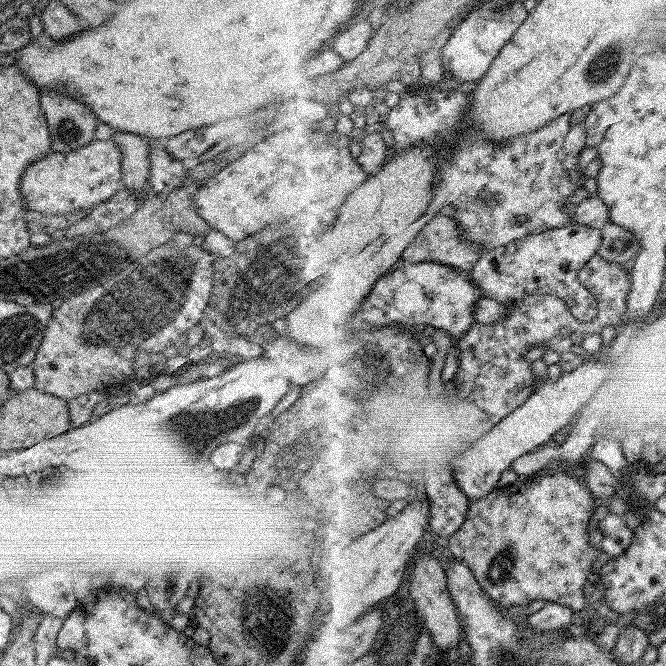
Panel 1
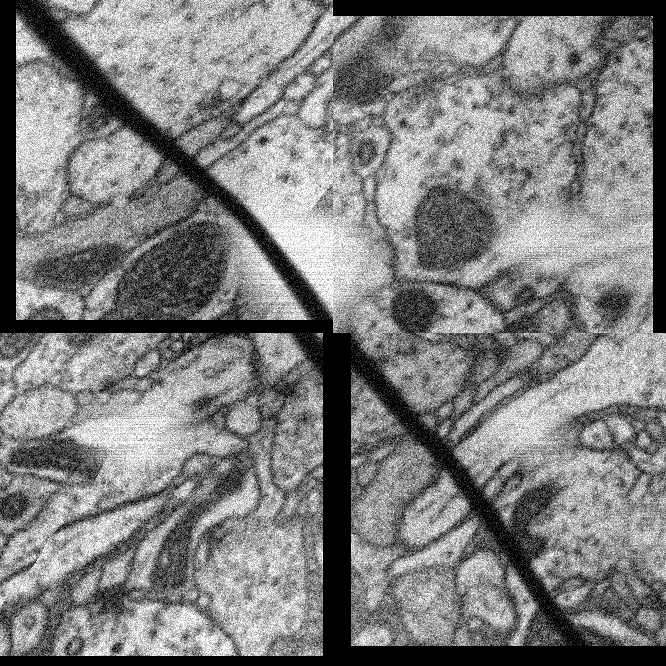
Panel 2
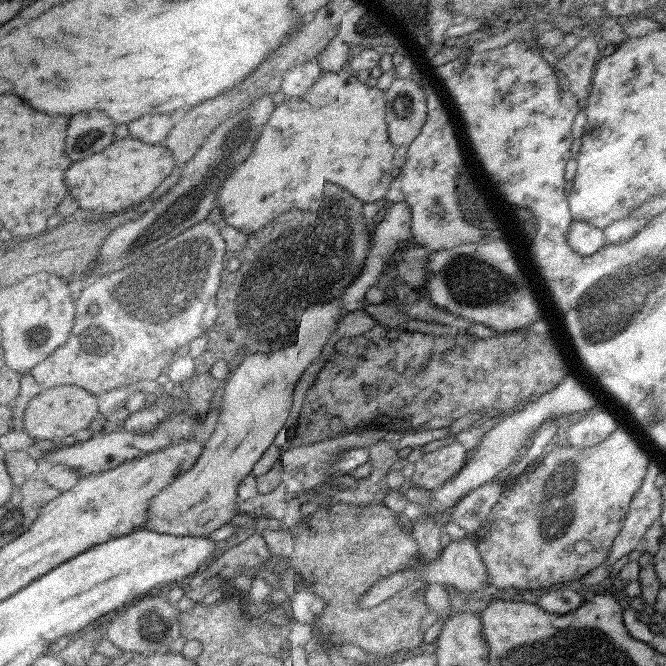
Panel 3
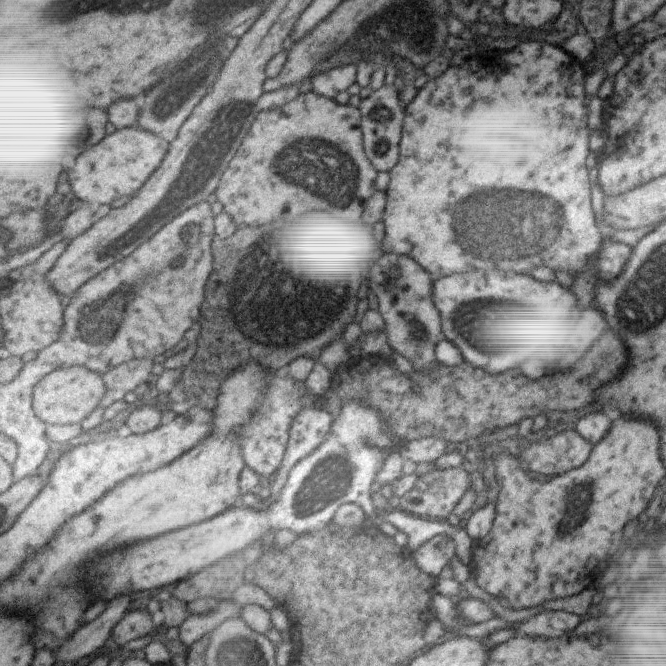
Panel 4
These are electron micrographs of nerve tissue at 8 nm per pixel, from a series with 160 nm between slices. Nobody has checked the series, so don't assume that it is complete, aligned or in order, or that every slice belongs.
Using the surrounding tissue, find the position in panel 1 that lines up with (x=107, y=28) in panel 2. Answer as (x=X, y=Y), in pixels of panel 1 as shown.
(x=122, y=14)

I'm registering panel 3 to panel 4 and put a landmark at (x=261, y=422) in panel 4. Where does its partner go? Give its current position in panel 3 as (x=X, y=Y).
(x=264, y=434)

